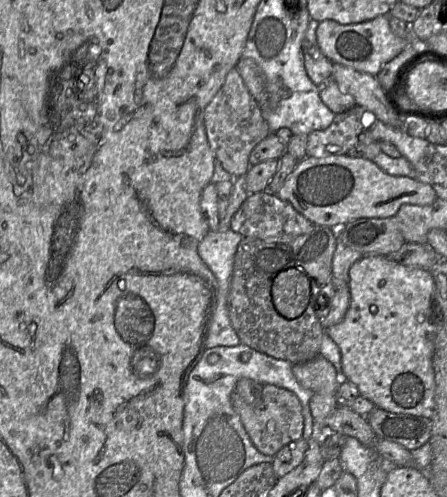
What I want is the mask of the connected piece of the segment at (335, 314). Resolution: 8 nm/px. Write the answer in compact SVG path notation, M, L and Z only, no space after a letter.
M335 278L321 289L321 295L324 295L328 301L322 300L316 304L316 313L318 314L321 325L327 329L343 320L350 304L350 292L346 282Z

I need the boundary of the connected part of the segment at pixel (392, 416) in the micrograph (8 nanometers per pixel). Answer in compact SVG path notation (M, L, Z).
M374 407L364 417L377 438L397 443L410 451L428 442L431 436L430 417L393 413L379 407Z

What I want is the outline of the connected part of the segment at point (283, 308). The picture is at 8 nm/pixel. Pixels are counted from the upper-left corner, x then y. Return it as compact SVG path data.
M297 268L284 270L274 278L271 295L278 313L286 319L295 319L303 314L310 302L310 279Z

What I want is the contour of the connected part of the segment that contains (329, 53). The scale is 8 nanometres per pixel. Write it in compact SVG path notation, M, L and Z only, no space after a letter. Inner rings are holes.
M380 15L372 20L355 24L339 24L333 20L323 20L319 22L316 37L321 52L333 63L349 66L375 77L384 64L399 55L409 42L408 38L398 37L392 32L389 15Z

